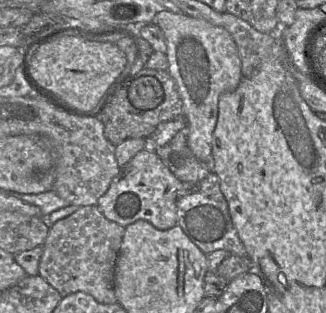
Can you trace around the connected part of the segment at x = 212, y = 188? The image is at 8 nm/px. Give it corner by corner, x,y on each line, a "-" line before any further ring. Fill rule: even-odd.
211,171
199,184
200,189
197,192
178,199
178,224
190,240
206,255
216,250
226,250
239,257
248,256
232,222
228,203
220,190
218,175

